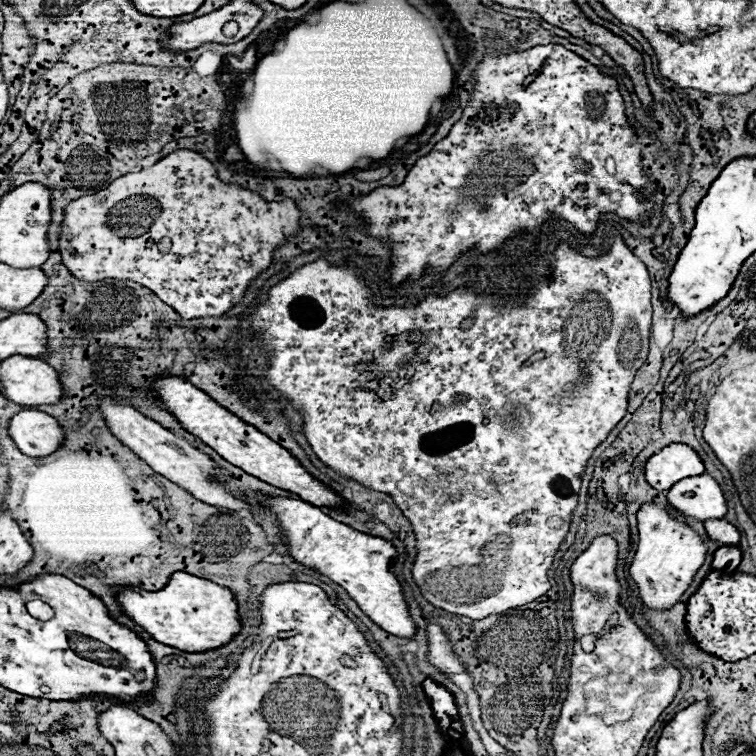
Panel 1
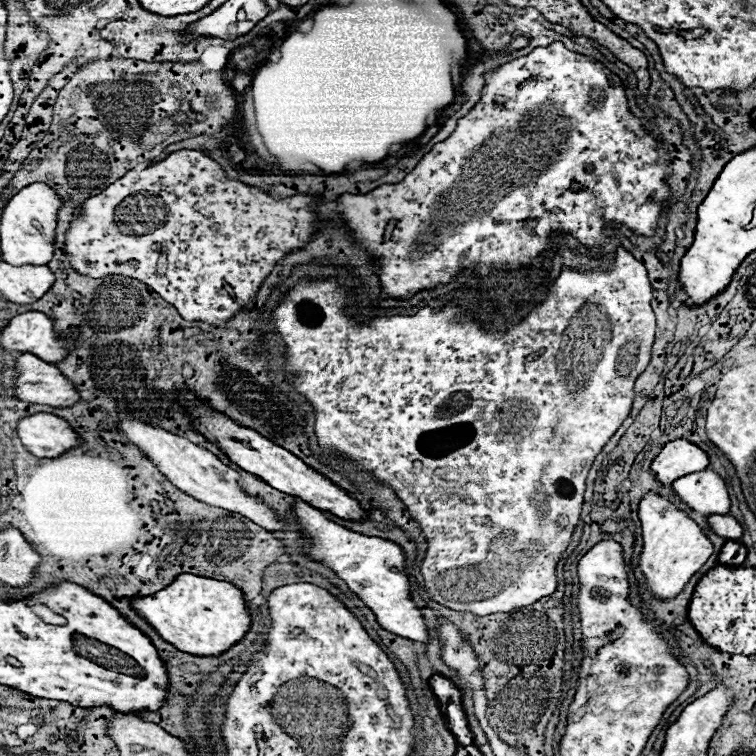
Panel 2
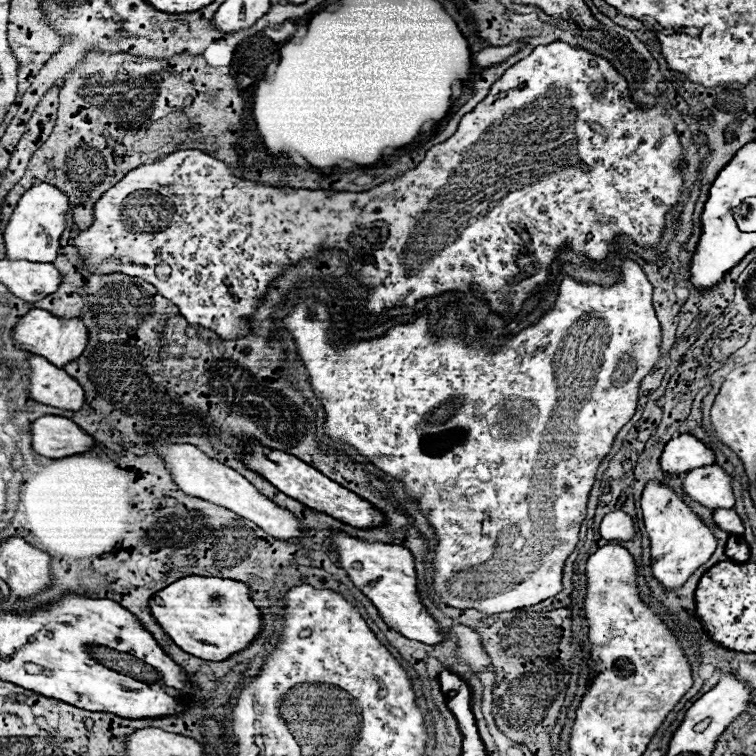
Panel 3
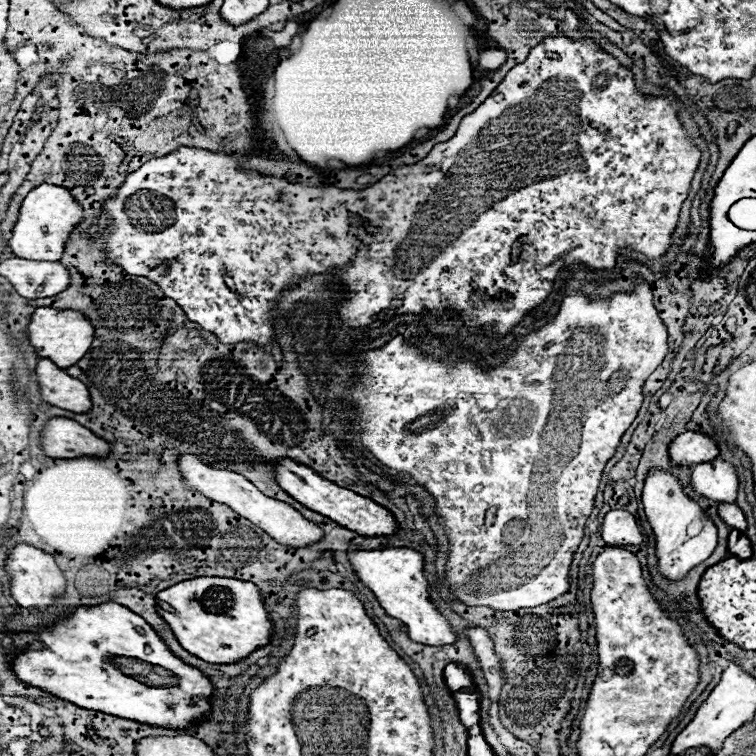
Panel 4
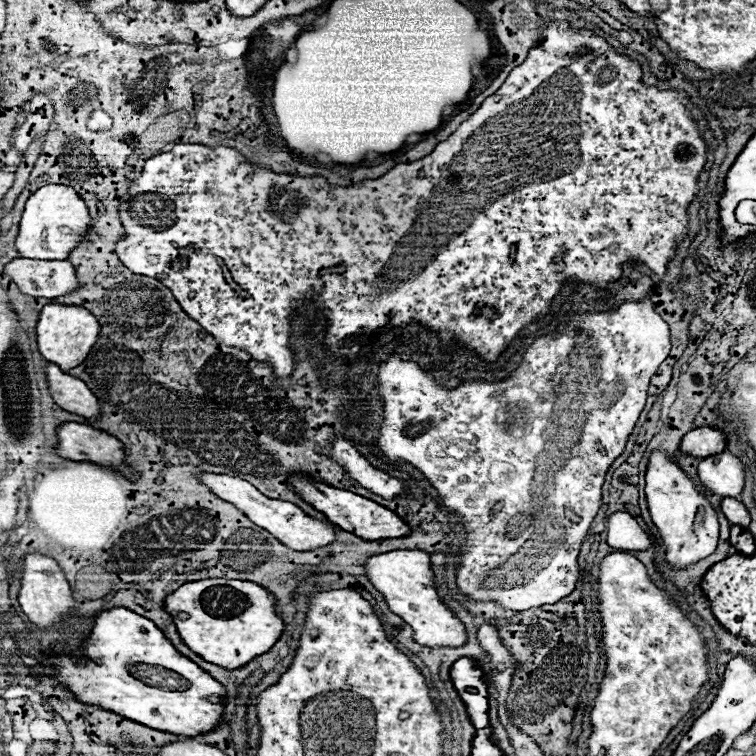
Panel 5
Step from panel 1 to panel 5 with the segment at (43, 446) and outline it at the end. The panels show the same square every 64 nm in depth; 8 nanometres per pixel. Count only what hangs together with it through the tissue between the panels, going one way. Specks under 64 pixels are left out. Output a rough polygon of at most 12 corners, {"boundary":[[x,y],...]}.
{"boundary":[[62,422],[54,452],[68,460],[124,466],[116,438]]}

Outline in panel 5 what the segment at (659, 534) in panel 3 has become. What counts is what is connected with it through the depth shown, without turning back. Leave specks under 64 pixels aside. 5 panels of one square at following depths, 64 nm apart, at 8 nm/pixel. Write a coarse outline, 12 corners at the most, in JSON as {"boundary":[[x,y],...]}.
{"boundary":[[666,454],[646,470],[646,502],[666,564],[710,556],[718,518]]}

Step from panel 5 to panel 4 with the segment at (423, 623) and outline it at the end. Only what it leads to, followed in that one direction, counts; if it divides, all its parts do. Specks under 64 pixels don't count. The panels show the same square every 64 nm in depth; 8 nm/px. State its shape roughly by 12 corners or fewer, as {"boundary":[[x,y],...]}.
{"boundary":[[412,548],[346,552],[414,642],[454,644]]}

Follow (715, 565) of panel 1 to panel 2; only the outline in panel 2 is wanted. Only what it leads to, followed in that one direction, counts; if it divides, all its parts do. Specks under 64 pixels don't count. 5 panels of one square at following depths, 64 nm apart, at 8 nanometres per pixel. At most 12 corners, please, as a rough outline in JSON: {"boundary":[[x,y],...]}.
{"boundary":[[726,542],[718,564],[740,566],[746,558],[742,542]]}

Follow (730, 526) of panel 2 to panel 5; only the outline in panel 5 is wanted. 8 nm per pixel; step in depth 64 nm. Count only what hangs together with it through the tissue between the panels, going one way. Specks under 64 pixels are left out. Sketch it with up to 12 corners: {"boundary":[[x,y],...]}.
{"boundary":[[738,498],[720,506],[730,524],[748,528],[750,514]]}

